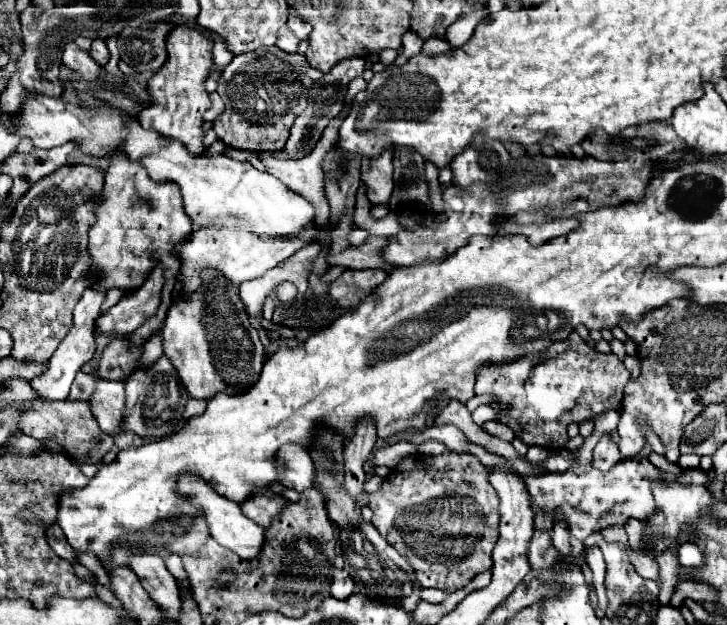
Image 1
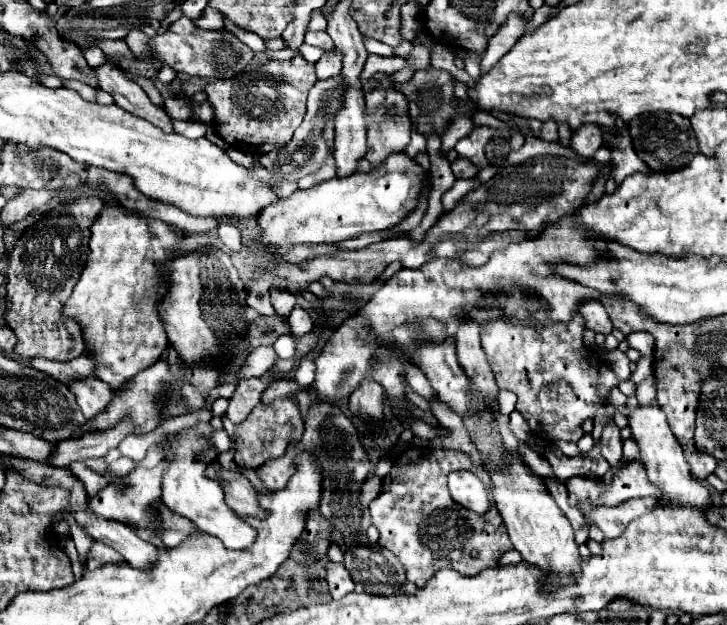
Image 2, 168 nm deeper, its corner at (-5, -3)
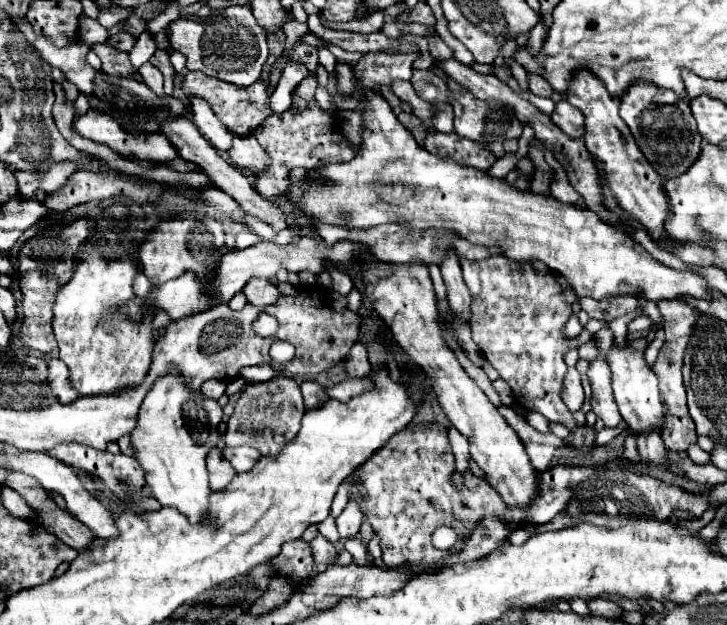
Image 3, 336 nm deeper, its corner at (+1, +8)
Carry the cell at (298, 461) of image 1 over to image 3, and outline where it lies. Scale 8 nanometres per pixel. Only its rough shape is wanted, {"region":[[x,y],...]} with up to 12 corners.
{"region":[[224,446],[222,454],[236,472],[250,470],[260,452],[252,446]]}

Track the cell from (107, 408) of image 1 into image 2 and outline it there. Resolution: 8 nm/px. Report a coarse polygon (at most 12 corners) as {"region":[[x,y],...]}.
{"region":[[76,377],[68,389],[86,419],[102,413],[114,391],[100,379]]}

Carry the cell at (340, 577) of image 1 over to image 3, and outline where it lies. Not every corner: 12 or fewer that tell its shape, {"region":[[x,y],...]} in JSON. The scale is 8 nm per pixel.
{"region":[[322,534],[312,542],[316,564],[334,566],[338,550]]}

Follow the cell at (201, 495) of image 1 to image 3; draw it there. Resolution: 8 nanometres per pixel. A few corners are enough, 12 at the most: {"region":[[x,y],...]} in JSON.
{"region":[[178,372],[156,380],[130,434],[154,498],[208,514],[206,456],[222,408]]}

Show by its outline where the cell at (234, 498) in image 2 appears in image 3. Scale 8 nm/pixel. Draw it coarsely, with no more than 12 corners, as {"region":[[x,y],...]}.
{"region":[[220,448],[210,450],[206,468],[210,488],[222,492],[232,466],[220,454]]}

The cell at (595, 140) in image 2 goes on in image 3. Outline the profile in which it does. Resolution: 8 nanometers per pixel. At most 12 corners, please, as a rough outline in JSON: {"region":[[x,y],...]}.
{"region":[[568,100],[556,104],[550,120],[568,138],[584,136],[584,116]]}

